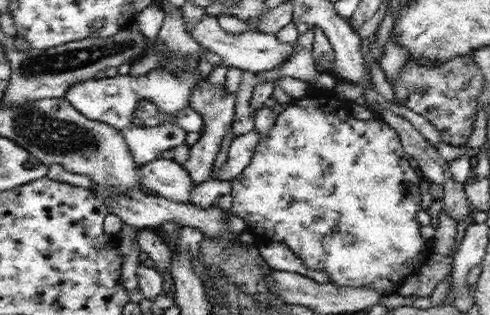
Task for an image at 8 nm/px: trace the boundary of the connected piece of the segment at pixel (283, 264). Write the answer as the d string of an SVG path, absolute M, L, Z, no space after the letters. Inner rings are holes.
M275 238L270 239L268 244L260 245L258 250L266 263L269 263L278 272L298 273L321 284L333 281L332 276L327 271L308 267L304 260L283 241Z

